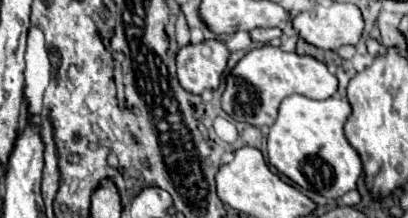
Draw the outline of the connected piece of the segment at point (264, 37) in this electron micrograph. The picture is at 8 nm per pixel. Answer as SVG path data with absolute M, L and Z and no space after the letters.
M254 29L254 31L250 31L250 37L252 37L252 41L258 41L258 43L272 43L274 39L278 39L282 35L282 31L280 29Z

